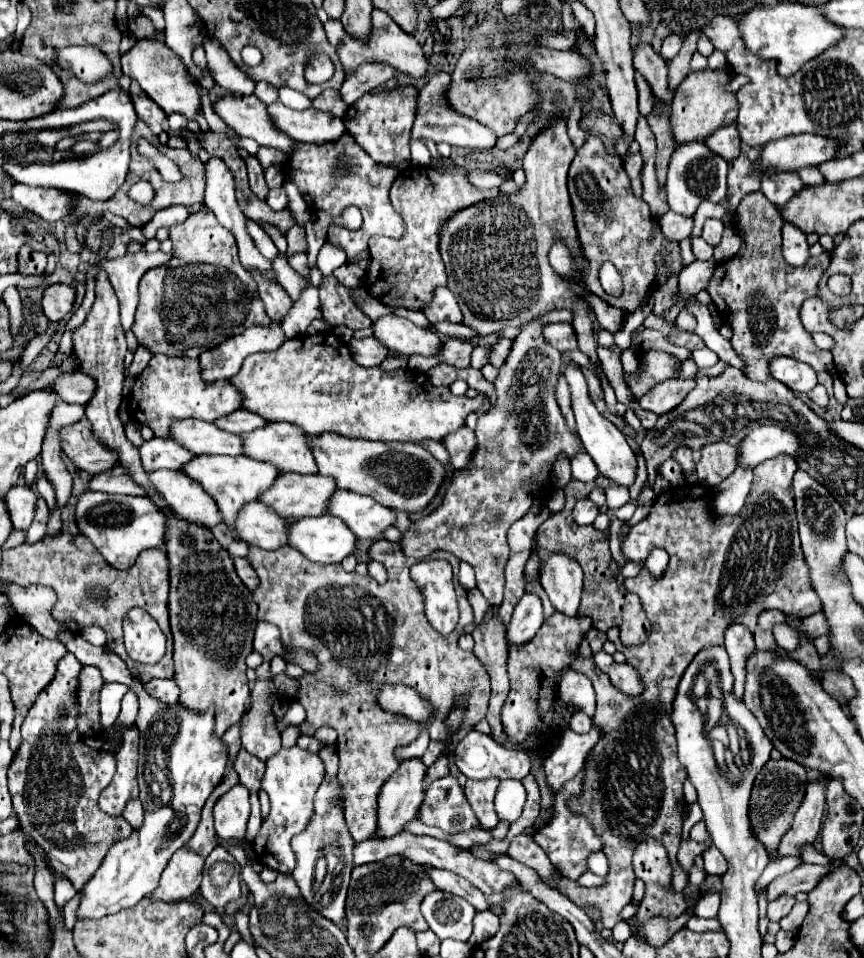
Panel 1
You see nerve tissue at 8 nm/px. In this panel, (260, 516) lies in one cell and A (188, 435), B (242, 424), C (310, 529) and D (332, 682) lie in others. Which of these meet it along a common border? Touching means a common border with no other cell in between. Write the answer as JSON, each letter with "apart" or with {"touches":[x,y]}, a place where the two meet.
{"A":"apart","B":"apart","C":{"touches":[288,532]},"D":{"touches":[267,549]}}

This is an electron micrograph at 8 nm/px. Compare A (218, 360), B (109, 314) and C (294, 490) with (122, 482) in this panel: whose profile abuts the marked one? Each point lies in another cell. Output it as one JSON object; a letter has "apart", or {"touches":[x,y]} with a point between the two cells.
{"A":"apart","B":{"touches":[134,479]},"C":"apart"}

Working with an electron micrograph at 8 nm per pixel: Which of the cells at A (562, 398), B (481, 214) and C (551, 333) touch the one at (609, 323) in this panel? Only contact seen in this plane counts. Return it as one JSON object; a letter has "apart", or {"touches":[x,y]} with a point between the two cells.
{"A":"apart","B":{"touches":[588,301]},"C":"apart"}

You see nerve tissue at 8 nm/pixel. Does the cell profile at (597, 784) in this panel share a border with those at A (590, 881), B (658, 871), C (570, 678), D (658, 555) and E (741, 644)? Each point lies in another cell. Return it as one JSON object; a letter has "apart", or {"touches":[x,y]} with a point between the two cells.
{"A":{"touches":[591,887]},"B":{"touches":[667,854]},"C":{"touches":[591,683]},"D":{"touches":[667,564]},"E":{"touches":[731,626]}}

